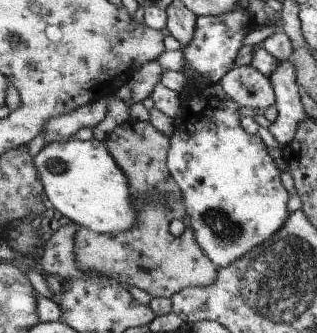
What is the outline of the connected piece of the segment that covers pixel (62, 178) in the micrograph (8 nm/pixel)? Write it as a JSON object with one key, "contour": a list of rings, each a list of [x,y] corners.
{"contour":[[[91,138],[51,141],[31,158],[39,175],[44,197],[53,209],[67,217],[77,227],[85,227],[95,233],[124,233],[137,223],[137,213],[131,203],[129,181],[123,175],[105,144]]]}

